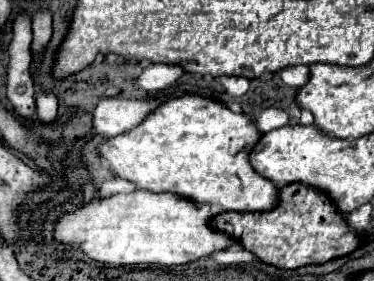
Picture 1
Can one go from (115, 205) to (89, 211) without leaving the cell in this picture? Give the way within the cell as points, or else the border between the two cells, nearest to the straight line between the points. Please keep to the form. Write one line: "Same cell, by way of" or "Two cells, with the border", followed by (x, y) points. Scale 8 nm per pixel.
Same cell, by way of (105, 214)

